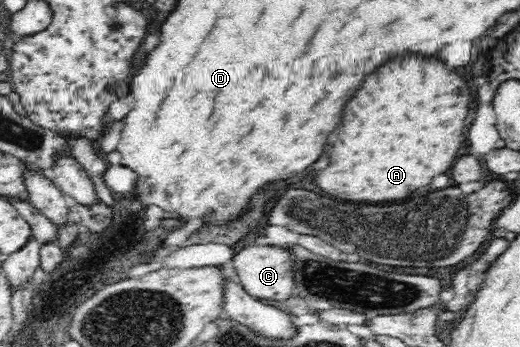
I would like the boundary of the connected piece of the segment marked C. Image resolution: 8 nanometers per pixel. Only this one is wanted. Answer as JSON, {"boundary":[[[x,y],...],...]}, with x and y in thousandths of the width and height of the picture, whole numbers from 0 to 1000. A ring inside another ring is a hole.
{"boundary":[[[481,703],[450,738],[448,767],[463,804],[473,841],[492,862],[519,865],[558,862],[565,824],[565,729],[563,715],[533,706]]]}

